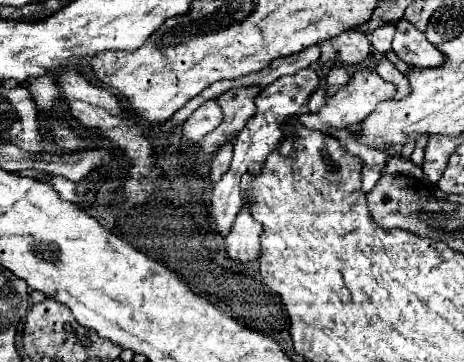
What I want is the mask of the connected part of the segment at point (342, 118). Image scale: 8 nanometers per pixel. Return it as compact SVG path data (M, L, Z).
M360 70L360 72L356 72L352 76L352 80L348 82L346 88L340 88L332 98L328 98L328 102L326 102L326 106L322 110L318 110L314 114L312 112L300 114L298 122L302 126L310 128L310 130L320 130L324 134L330 134L332 130L338 130L338 128L342 128L342 130L344 128L352 128L352 126L360 124L368 114L372 114L374 108L380 102L392 98L394 92L396 92L396 86L386 82L386 80L382 80L374 70Z

